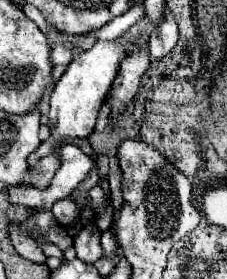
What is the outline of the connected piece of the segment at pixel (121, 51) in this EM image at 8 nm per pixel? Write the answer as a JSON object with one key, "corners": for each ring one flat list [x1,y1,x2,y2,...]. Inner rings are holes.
{"corners":[[120,39,114,41,96,41,92,49,82,51,74,57,68,65,62,79,56,83,50,95,50,109,48,109,48,125,54,137,60,139,74,139,74,137,88,137,96,125,98,111,112,89,112,81,118,75,122,59,128,55,126,45]]}

